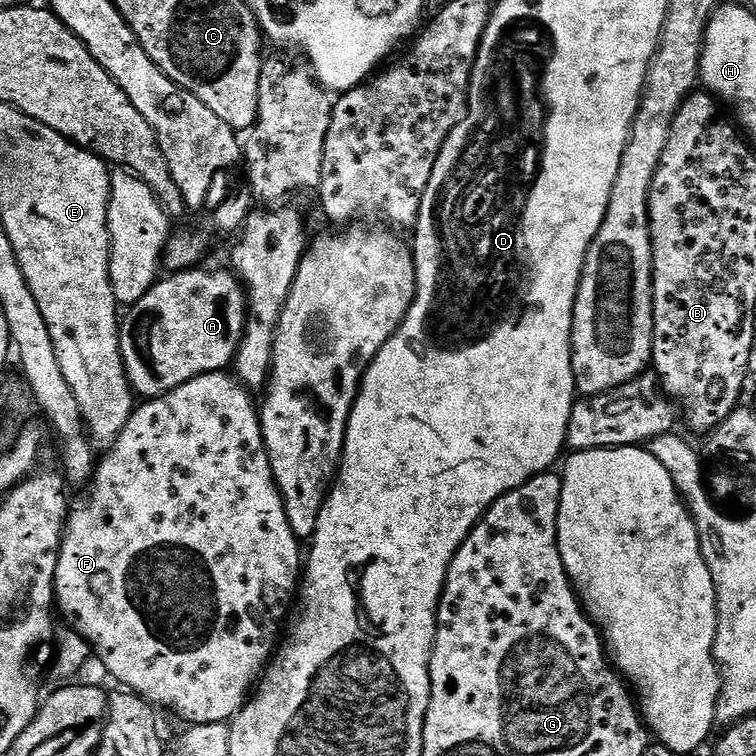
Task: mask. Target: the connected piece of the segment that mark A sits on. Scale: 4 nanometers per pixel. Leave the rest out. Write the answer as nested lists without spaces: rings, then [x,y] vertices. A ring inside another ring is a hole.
[[[189,270],[157,279],[152,289],[123,313],[120,353],[133,393],[155,398],[211,372],[224,372],[235,361],[248,322],[244,285],[231,271]]]

